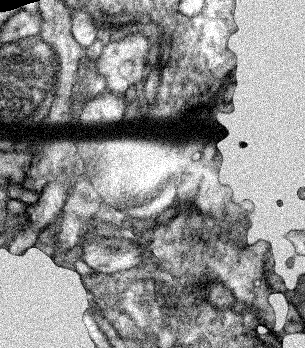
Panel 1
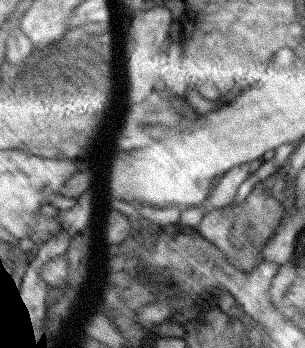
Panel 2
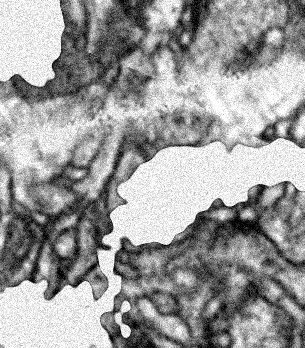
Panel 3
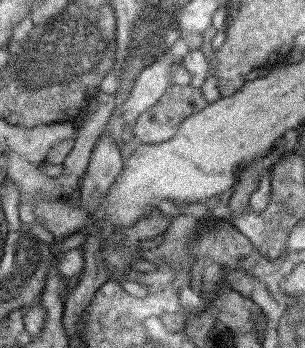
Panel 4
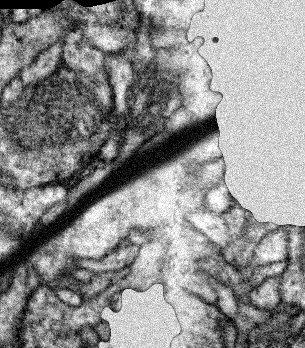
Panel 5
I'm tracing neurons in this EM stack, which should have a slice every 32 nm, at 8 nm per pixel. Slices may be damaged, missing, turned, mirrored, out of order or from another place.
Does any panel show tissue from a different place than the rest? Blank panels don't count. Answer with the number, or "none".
none

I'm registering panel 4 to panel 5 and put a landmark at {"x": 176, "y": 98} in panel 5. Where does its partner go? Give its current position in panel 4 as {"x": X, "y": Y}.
{"x": 176, "y": 30}

